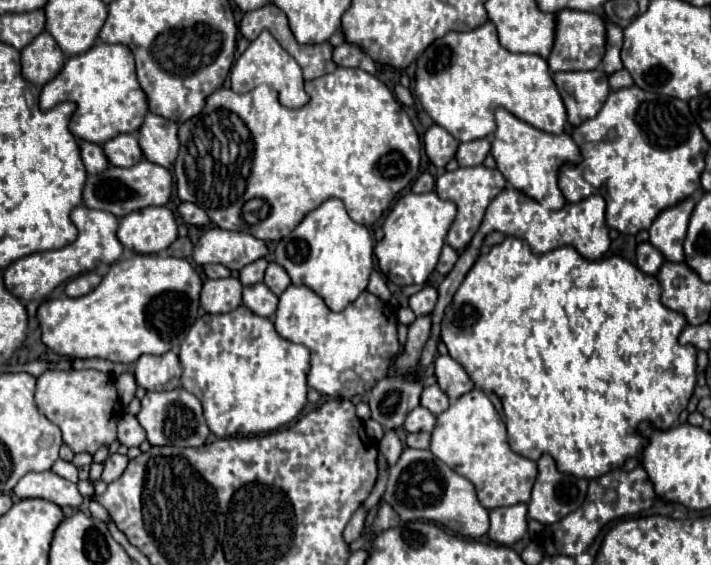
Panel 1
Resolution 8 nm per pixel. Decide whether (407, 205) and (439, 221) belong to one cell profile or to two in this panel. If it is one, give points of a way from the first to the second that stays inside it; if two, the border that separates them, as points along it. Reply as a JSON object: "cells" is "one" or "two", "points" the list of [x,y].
{"cells":"one","points":[[437,228]]}

